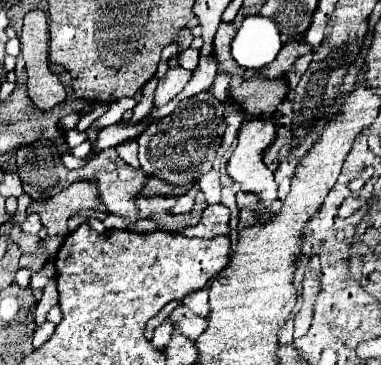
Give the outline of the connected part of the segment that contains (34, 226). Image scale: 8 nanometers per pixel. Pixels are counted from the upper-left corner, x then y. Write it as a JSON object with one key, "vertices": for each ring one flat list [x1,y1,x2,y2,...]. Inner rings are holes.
{"vertices":[[29,214,27,218,25,218,25,222,23,222,23,226,21,226,25,232,29,232,29,234,37,234,41,228,43,228,43,224,41,224,41,220,39,220,39,214]]}

